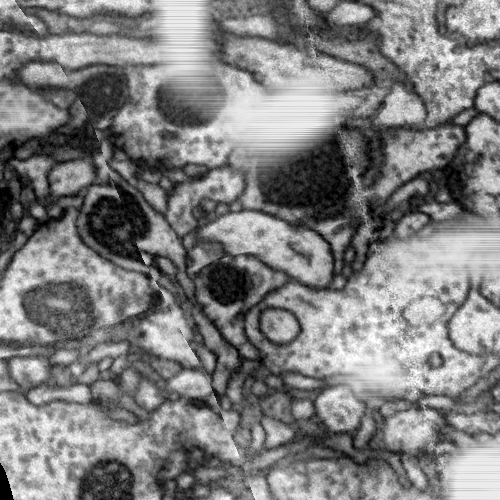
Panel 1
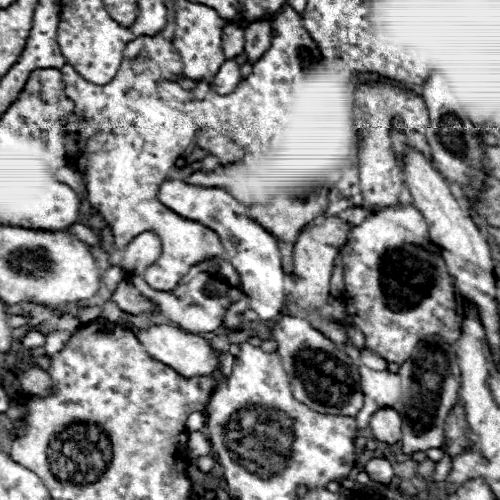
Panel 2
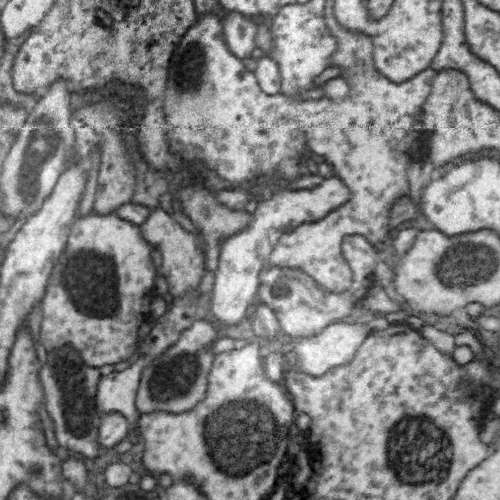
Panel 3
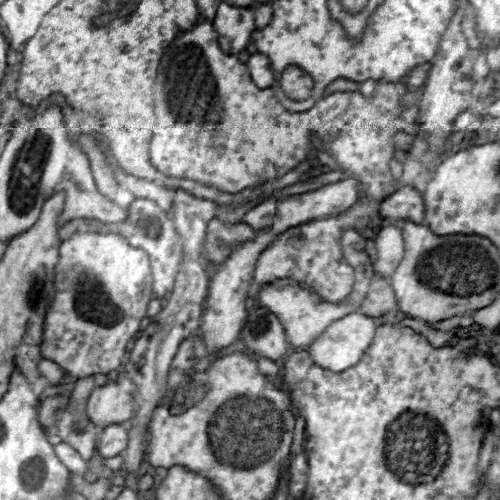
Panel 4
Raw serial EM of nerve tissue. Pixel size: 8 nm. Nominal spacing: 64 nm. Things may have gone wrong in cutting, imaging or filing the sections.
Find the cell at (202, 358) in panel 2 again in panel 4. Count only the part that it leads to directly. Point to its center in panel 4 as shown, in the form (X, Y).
(343, 344)

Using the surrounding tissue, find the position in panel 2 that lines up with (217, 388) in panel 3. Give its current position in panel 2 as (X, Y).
(282, 388)

